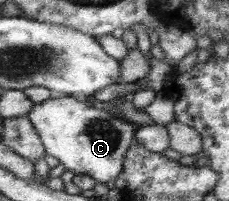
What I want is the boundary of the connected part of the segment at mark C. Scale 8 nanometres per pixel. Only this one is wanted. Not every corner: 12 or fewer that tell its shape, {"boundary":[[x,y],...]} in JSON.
{"boundary":[[75,96],[27,116],[45,152],[105,184],[124,173],[130,122]]}

